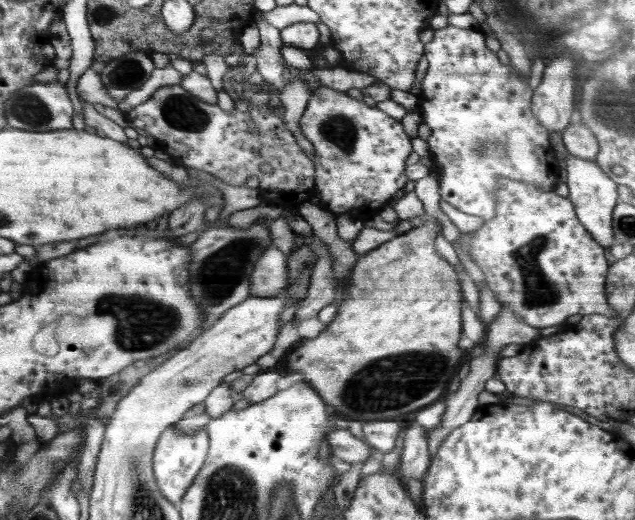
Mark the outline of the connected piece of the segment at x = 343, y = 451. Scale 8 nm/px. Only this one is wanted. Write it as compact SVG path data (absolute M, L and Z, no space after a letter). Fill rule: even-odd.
M333 429L326 436L330 454L341 461L364 463L373 453L372 447L355 437L349 429Z

